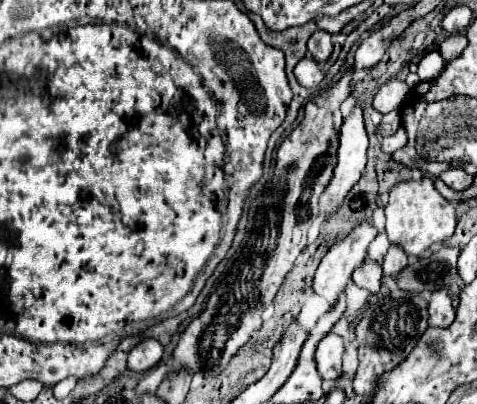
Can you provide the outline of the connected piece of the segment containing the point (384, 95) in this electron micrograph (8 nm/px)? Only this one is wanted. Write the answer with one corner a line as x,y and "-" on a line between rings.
391,80
389,84
381,86
381,90
375,94
373,98
373,108
381,114
387,114
387,112
393,112
393,110
399,110
405,102
405,98
409,96
409,86
401,80

